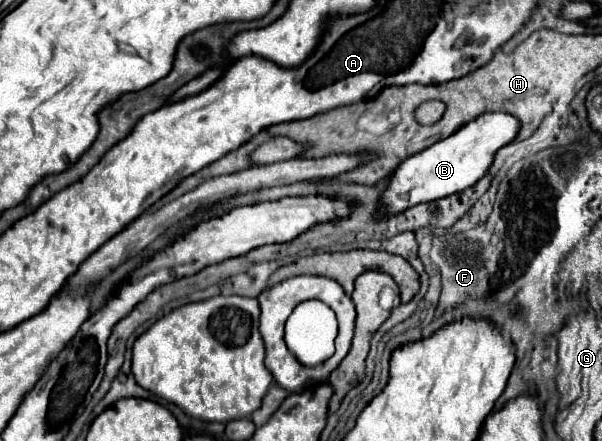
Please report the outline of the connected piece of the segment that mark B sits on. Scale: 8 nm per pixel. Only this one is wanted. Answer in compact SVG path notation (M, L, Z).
M483 113L471 123L463 125L459 131L449 135L447 139L431 145L429 149L409 157L403 161L393 173L389 187L383 193L383 209L381 215L401 213L413 205L429 203L453 193L461 193L467 187L473 187L485 173L489 171L495 153L513 143L519 133L519 119L509 113Z

